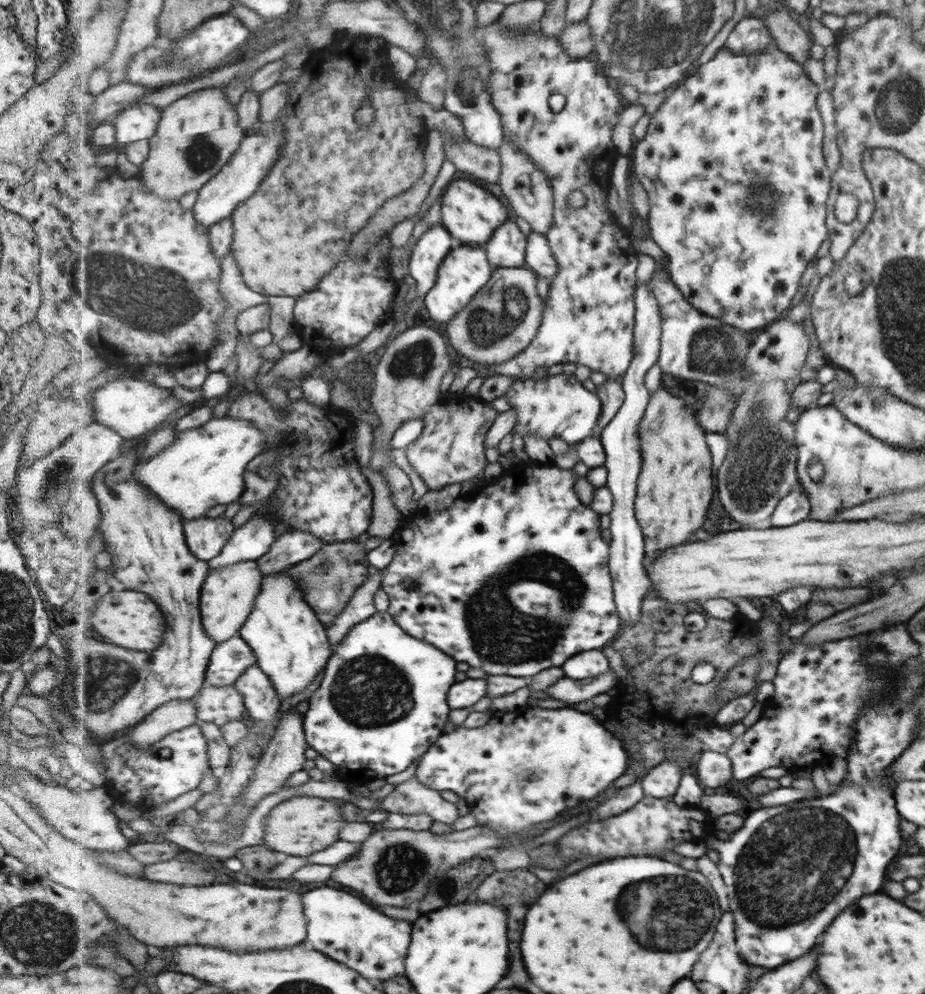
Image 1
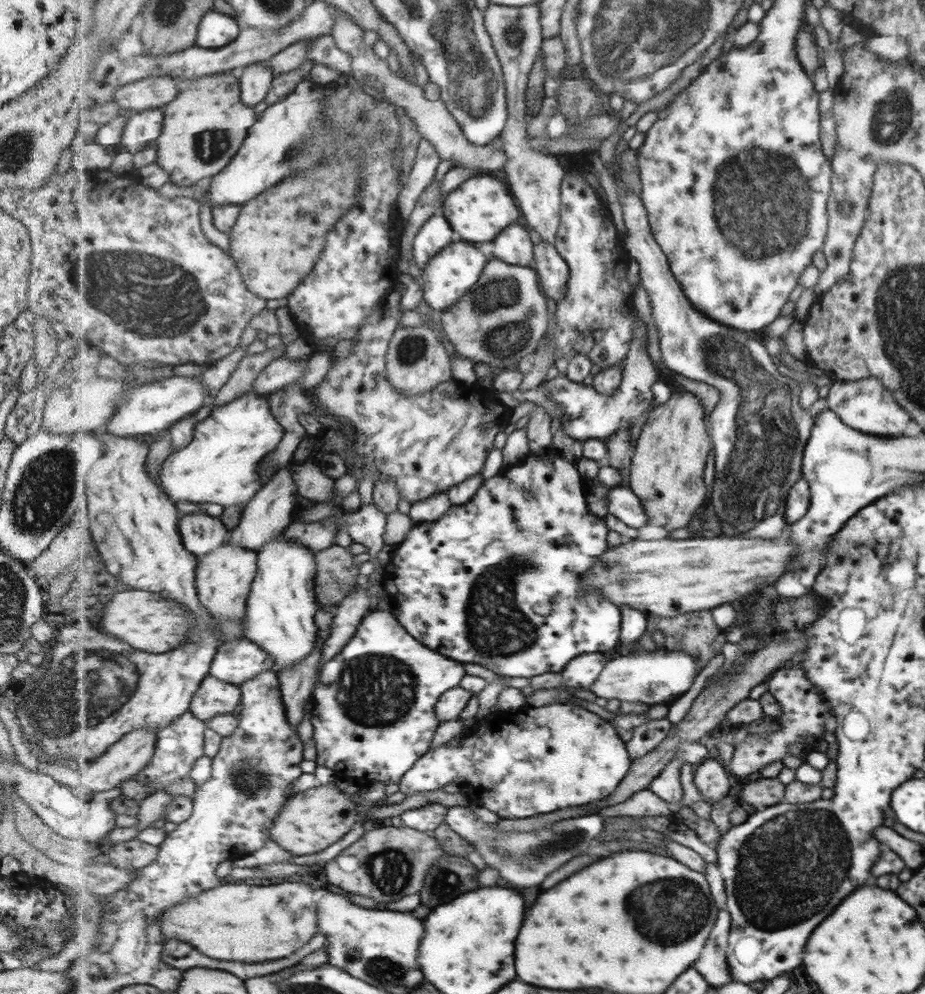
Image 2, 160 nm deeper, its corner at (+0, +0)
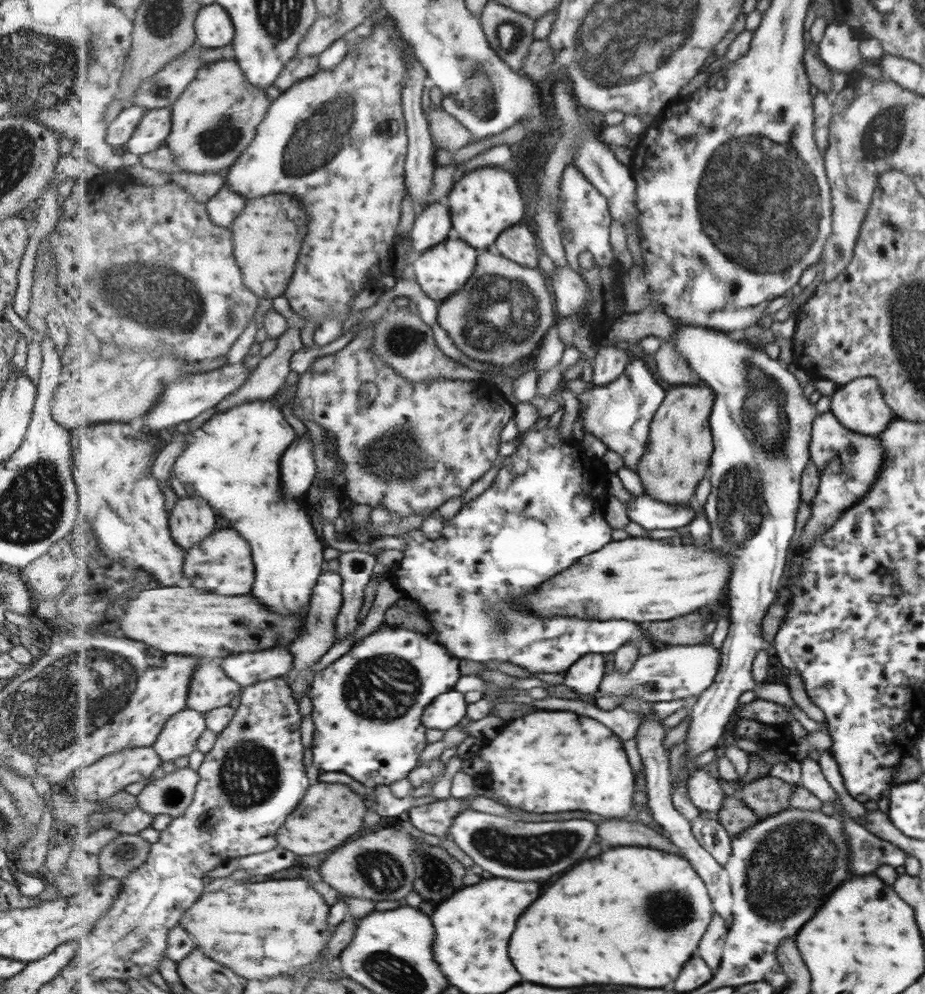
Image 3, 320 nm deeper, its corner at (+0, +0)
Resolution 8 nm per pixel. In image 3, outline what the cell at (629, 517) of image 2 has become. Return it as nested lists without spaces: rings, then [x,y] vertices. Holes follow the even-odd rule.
[[[647,494],[634,495],[634,498],[630,502],[625,502],[625,504],[632,522],[639,524],[641,528],[646,530],[657,530],[657,528],[659,530],[673,530],[673,528],[681,528],[681,526],[691,524],[698,514],[698,511],[695,509],[695,503],[692,506],[677,506],[658,501]]]

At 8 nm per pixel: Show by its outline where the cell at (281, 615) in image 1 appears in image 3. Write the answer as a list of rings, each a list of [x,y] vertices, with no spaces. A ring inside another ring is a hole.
[[[259,400],[253,402],[247,402],[245,405],[240,405],[219,415],[215,415],[208,419],[201,427],[195,429],[192,432],[194,439],[192,443],[183,450],[181,456],[177,459],[174,466],[173,476],[182,480],[187,488],[195,488],[197,494],[201,495],[205,500],[215,509],[219,510],[220,517],[225,517],[229,522],[229,526],[238,530],[249,541],[249,545],[252,547],[252,555],[256,565],[256,581],[254,582],[252,595],[258,598],[258,601],[265,606],[269,606],[271,610],[279,612],[279,614],[303,614],[303,610],[307,610],[307,606],[310,606],[311,596],[316,588],[316,584],[319,582],[319,576],[323,574],[323,554],[325,554],[325,548],[323,548],[323,542],[319,540],[317,532],[315,532],[315,526],[311,522],[311,516],[307,514],[307,508],[301,504],[303,498],[294,499],[284,496],[284,488],[282,487],[281,475],[279,470],[279,464],[281,464],[281,458],[283,454],[287,452],[287,448],[292,445],[292,442],[296,440],[297,434],[295,434],[295,428],[287,422],[285,414],[273,404],[272,400]]]

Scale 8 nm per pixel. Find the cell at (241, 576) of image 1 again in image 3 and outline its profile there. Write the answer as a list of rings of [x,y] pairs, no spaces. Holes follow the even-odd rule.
[[[227,526],[205,538],[203,544],[188,550],[184,562],[184,573],[190,584],[206,593],[239,596],[252,594],[256,581],[256,565],[252,555],[252,547],[248,539],[238,530]]]

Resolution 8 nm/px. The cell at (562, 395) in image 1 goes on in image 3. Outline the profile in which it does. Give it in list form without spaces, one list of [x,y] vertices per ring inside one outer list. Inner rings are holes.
[[[640,359],[629,361],[625,372],[611,384],[596,386],[577,396],[581,402],[580,416],[584,433],[591,433],[620,454],[624,467],[637,471],[649,446],[651,417],[658,412],[668,394],[651,374],[647,363]]]

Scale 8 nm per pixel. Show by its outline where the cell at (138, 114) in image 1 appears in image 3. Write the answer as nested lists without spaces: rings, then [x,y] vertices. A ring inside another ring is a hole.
[[[149,109],[134,130],[131,140],[126,144],[128,152],[147,154],[166,146],[172,133],[172,109]]]

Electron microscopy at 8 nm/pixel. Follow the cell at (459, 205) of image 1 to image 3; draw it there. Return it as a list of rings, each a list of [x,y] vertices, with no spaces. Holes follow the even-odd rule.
[[[471,166],[450,192],[449,206],[453,227],[459,238],[473,248],[489,248],[509,226],[520,224],[525,216],[525,202],[513,174],[502,166]]]

